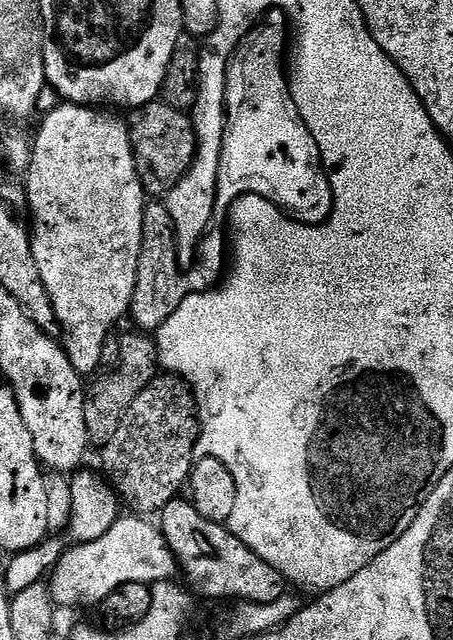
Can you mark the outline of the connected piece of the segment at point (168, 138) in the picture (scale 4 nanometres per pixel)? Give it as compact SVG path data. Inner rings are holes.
M154 100L134 109L127 118L129 139L135 156L137 174L146 195L153 200L164 199L183 180L197 155L197 137L192 117L184 110L171 108L163 100Z

